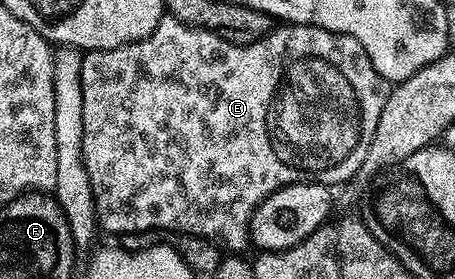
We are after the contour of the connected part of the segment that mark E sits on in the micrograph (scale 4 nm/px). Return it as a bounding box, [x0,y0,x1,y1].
[81,16,389,252]

